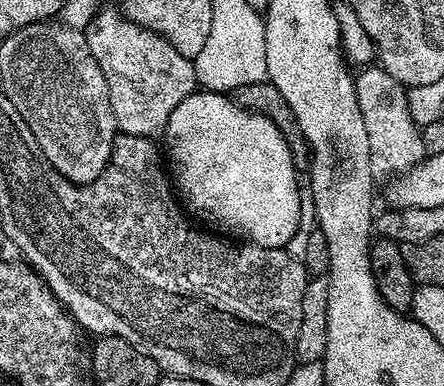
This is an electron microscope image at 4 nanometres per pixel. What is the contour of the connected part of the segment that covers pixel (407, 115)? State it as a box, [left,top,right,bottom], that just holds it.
[354,64,425,176]

